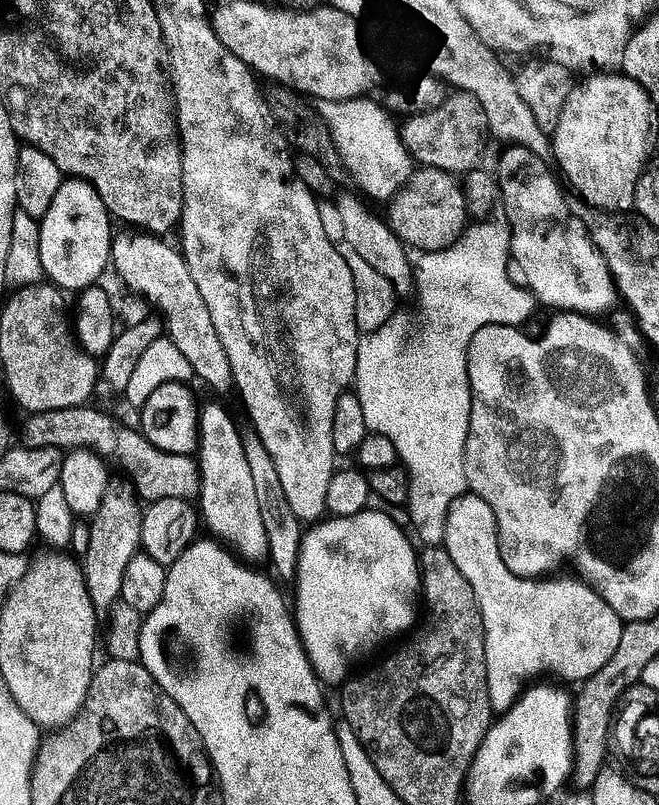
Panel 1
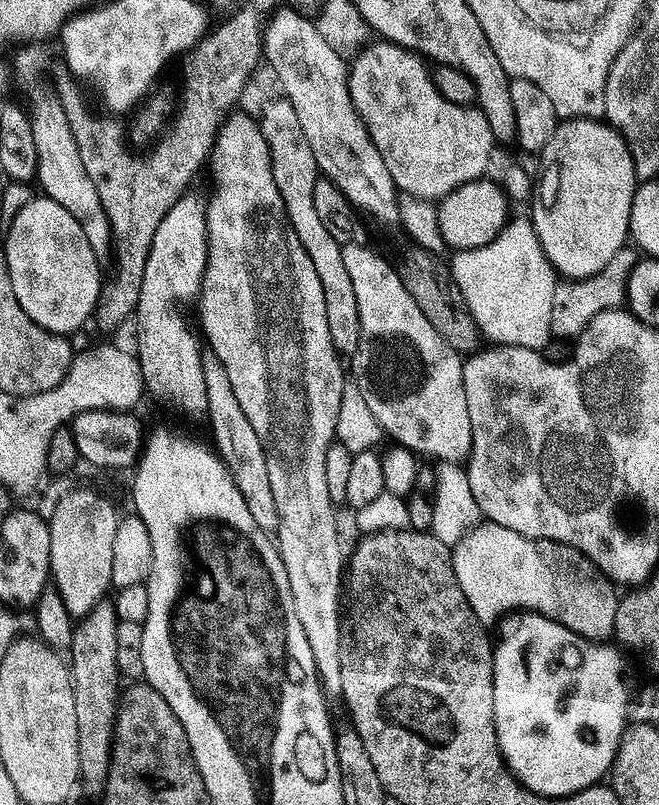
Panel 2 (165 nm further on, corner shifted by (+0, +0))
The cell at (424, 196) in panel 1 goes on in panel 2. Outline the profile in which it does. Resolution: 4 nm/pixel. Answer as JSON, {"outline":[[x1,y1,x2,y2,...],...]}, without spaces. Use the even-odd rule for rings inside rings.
{"outline":[[481,178,464,184,454,190,449,196,439,201,440,229,445,245,456,252,478,250,482,246,490,246,498,234,502,234,509,227,508,208,510,201,507,192,499,183,489,178]]}

